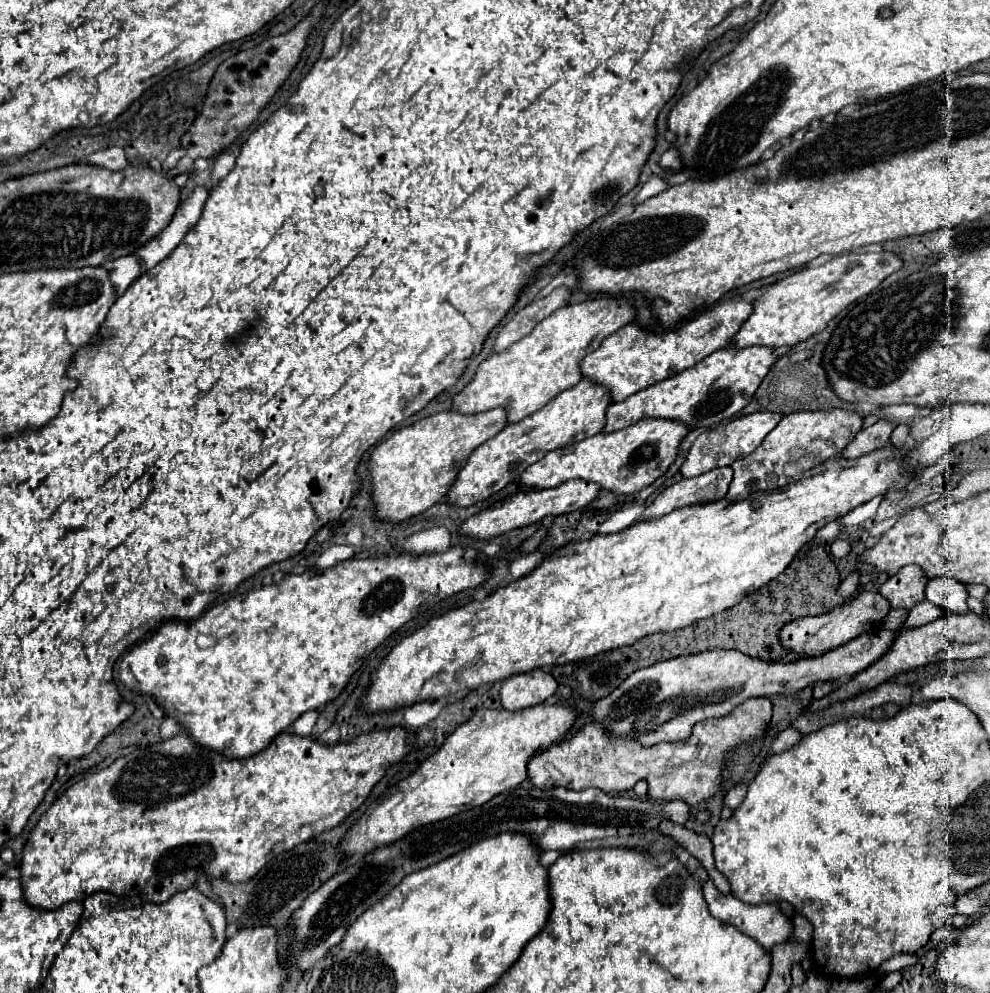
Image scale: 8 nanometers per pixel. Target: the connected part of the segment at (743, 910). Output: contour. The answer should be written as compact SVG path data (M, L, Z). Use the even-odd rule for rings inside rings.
M706 881L704 883L704 899L710 907L710 913L728 923L728 925L734 925L738 927L742 933L746 933L748 937L752 937L754 941L758 941L764 949L770 949L772 945L778 945L778 943L784 943L790 939L792 935L792 921L780 911L780 907L776 903L768 903L768 905L748 905L748 903L742 903L740 899L736 899L734 895L722 895L712 881Z

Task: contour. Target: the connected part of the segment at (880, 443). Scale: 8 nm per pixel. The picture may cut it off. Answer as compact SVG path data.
M878 421L872 427L862 429L852 439L852 443L848 443L848 447L842 451L842 457L858 459L860 455L866 455L866 453L872 453L872 451L884 447L884 443L890 439L892 429L894 429L894 425L888 421Z

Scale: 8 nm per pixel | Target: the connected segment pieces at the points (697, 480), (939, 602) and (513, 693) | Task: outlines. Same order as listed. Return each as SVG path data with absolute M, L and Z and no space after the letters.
M720 467L714 471L708 471L704 475L682 479L668 489L664 489L640 515L640 521L650 521L664 517L672 513L674 509L690 507L690 505L702 505L702 503L714 503L724 499L728 485L732 481L732 469Z
M936 577L928 581L926 587L926 599L934 603L936 607L950 611L950 613L968 613L968 591L962 583L948 579L948 577Z
M534 669L530 673L506 679L500 689L500 701L504 709L516 711L550 701L556 691L558 691L558 681L554 679L554 675L544 669Z

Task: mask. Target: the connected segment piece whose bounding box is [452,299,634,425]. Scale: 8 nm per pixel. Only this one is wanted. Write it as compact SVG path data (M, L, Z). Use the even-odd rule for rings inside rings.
M592 299L554 311L508 351L494 353L482 361L472 381L454 397L452 411L484 413L488 409L502 407L506 411L508 425L522 421L548 405L552 397L560 395L560 391L574 387L582 379L580 361L588 353L596 351L608 335L630 323L632 317L634 309L626 299Z

